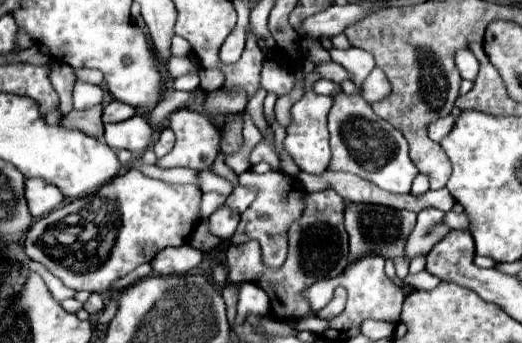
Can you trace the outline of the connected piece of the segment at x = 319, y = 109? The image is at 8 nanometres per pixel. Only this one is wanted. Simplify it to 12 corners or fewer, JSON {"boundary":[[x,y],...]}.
{"boundary":[[305,95],[291,107],[285,151],[305,173],[329,167],[331,97]]}

